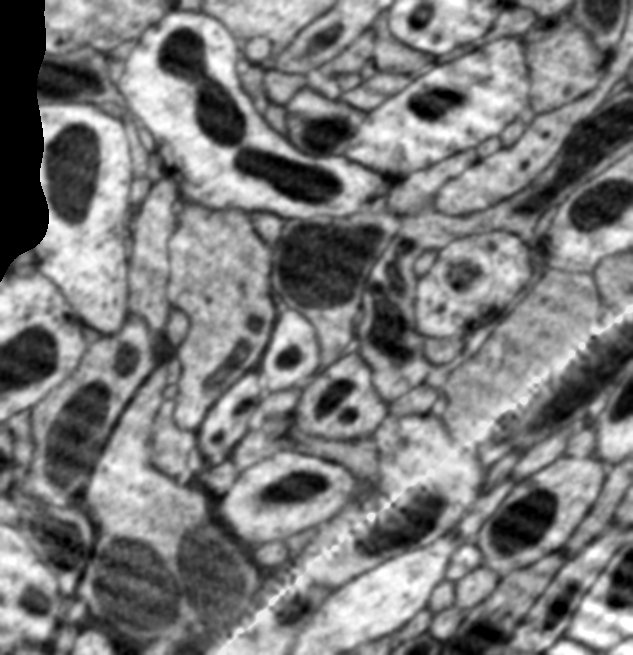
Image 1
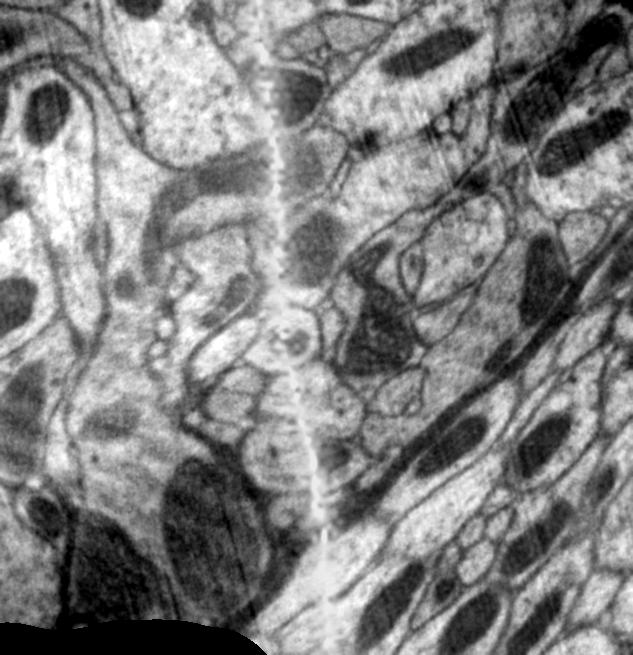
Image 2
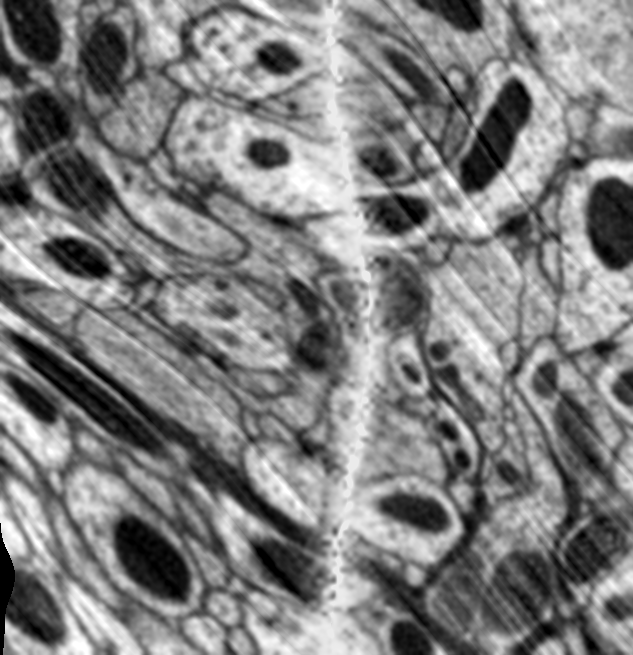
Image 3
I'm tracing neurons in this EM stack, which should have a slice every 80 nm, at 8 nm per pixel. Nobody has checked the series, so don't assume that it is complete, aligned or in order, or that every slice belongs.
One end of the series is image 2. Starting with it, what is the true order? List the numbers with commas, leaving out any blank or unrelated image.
2, 1, 3

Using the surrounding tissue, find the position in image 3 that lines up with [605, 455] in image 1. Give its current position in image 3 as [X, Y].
[51, 449]

